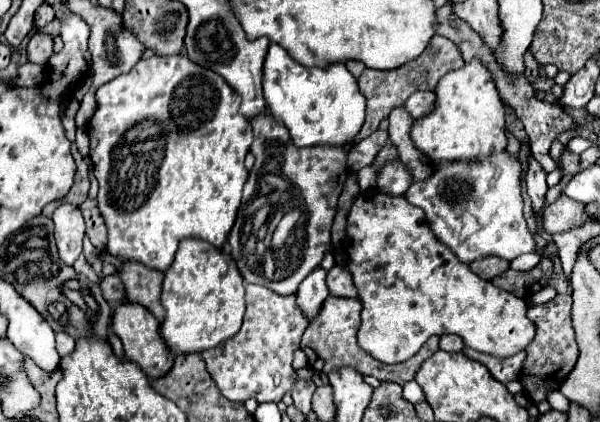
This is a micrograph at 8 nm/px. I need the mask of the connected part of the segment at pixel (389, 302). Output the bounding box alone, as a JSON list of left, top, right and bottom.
[343,190,535,364]

